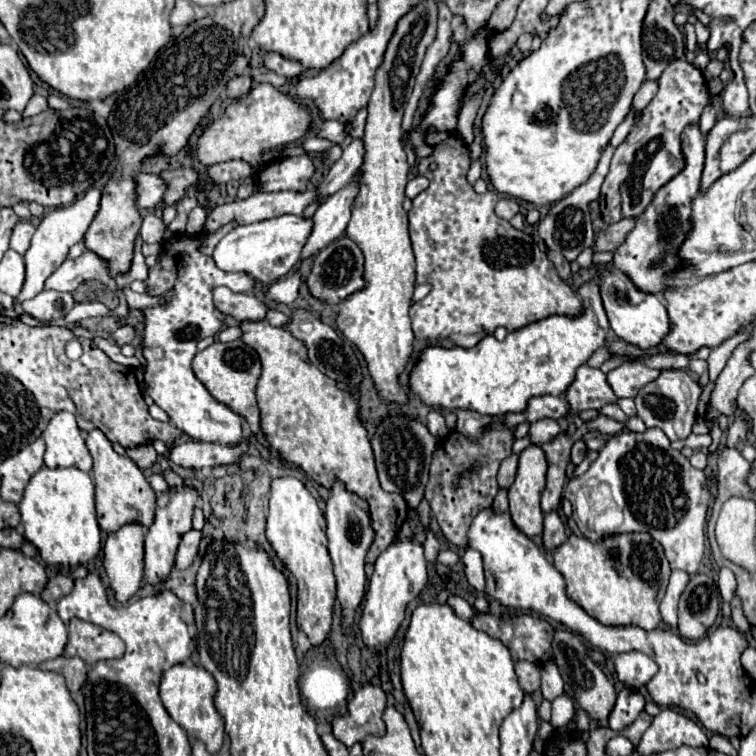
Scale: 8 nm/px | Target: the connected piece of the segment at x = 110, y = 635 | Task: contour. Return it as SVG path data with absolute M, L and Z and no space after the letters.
M72 618L68 622L68 642L64 656L80 656L86 664L96 664L98 660L120 658L122 654L124 642L114 632L78 618Z

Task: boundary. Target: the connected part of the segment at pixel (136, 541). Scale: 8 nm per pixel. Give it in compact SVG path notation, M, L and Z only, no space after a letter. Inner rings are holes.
M126 524L118 532L108 534L104 544L104 570L118 602L128 602L142 586L142 572L144 572L142 558L144 558L144 528L140 524Z

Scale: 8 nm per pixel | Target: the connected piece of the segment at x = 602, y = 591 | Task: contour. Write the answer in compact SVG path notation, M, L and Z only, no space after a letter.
M640 532L616 534L598 544L588 538L570 536L554 550L554 566L566 580L568 596L600 624L634 624L648 632L660 624L658 600L666 592L670 566L662 546L652 536Z

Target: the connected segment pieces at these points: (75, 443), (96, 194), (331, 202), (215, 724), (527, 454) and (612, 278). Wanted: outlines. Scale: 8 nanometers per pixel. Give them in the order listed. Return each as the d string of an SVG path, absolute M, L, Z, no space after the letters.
M58 412L42 432L42 438L46 442L44 464L48 468L76 466L82 472L92 470L92 456L84 444L74 414Z
M90 188L82 198L72 202L70 206L54 208L42 218L42 222L36 228L36 234L32 236L32 246L24 254L24 260L26 260L26 282L24 282L24 288L22 288L20 296L18 296L20 302L40 294L42 288L44 288L44 280L66 260L68 250L84 238L90 222L94 220L96 212L100 208L100 192L102 192L100 188Z
M354 176L348 186L344 186L340 192L330 196L316 210L316 214L312 218L314 226L312 226L312 232L300 252L300 260L306 260L306 258L318 254L322 248L326 248L330 242L338 240L344 234L346 224L350 220L350 206L358 192L356 180L358 180L358 176Z
M176 664L168 672L164 672L164 676L162 676L160 698L164 702L164 708L168 710L172 720L178 722L188 732L188 738L202 740L210 754L216 754L220 750L225 735L224 720L216 712L214 696L216 696L216 680L202 666Z
M528 446L518 460L516 480L508 490L510 516L520 532L528 538L542 534L540 494L546 486L546 454L540 446Z
M600 266L598 268L598 284L600 284L600 296L602 296L602 304L604 310L608 314L608 322L610 328L614 330L614 334L628 342L628 344L636 344L638 348L650 348L662 342L662 338L668 334L670 330L670 320L666 314L666 306L662 304L662 300L656 294L650 292L640 292L632 280L628 280L628 276L624 276L624 272L616 272L614 268L608 266Z

